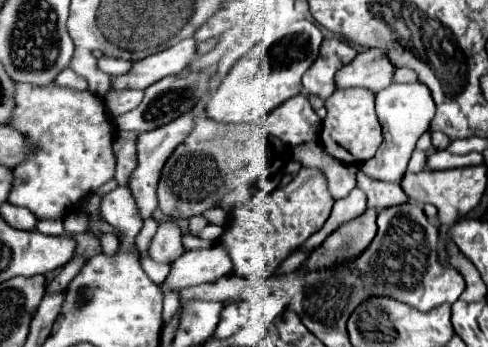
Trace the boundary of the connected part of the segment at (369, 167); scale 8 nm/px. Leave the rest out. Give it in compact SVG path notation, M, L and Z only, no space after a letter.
M390 83L376 95L376 113L382 125L384 141L378 153L362 163L362 173L376 181L400 183L420 133L430 127L430 121L434 117L434 101L430 97L430 91L422 83Z

